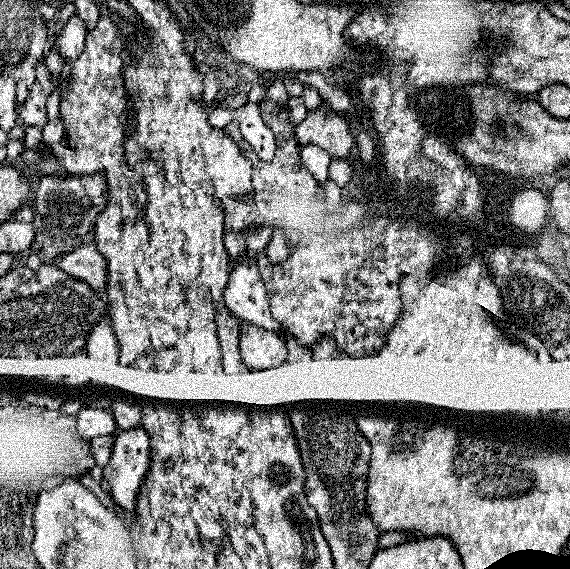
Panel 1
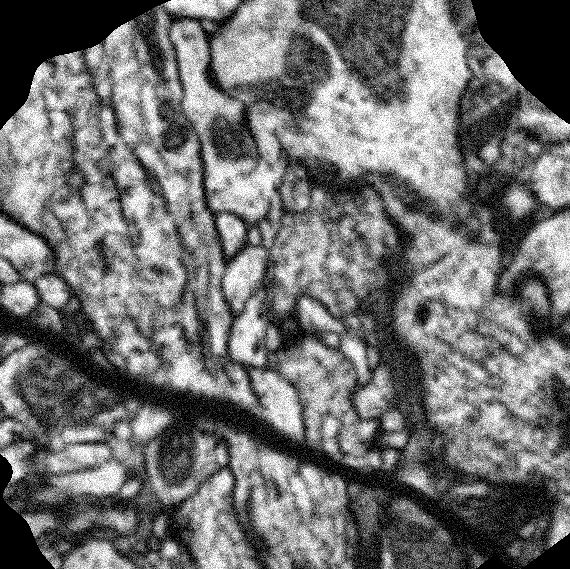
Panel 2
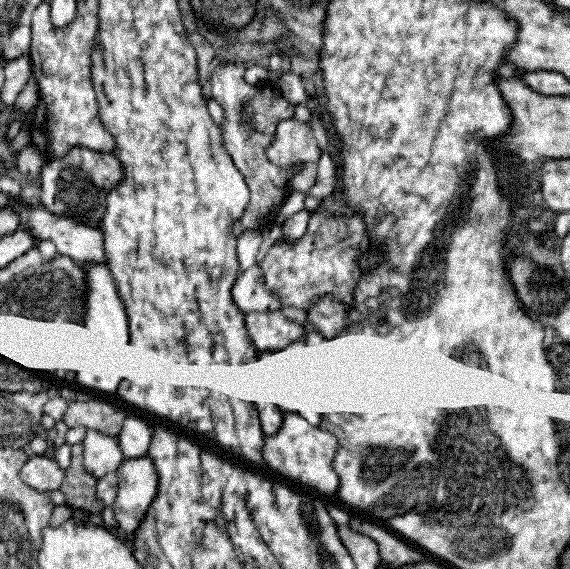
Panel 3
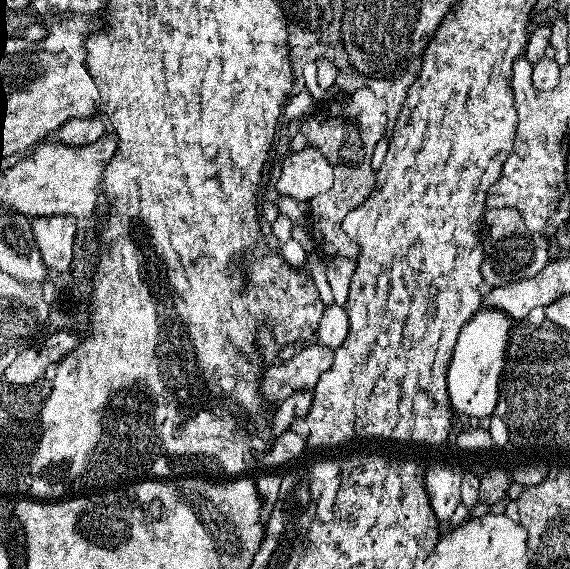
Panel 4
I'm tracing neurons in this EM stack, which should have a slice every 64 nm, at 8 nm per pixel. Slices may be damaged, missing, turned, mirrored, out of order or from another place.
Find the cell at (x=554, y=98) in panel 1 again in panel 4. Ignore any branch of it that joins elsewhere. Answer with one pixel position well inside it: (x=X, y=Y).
(x=81, y=133)

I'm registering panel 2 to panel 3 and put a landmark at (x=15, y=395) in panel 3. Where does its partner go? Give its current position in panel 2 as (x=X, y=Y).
(x=10, y=347)

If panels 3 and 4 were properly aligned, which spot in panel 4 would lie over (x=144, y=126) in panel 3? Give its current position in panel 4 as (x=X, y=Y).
(x=453, y=175)

